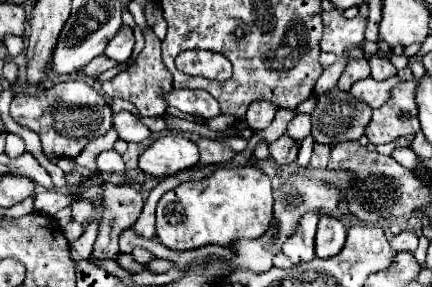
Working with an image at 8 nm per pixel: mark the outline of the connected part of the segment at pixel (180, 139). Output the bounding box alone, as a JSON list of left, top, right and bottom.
[138,134,198,178]

